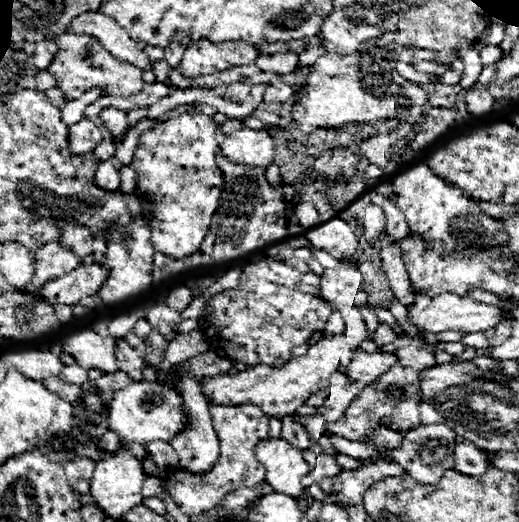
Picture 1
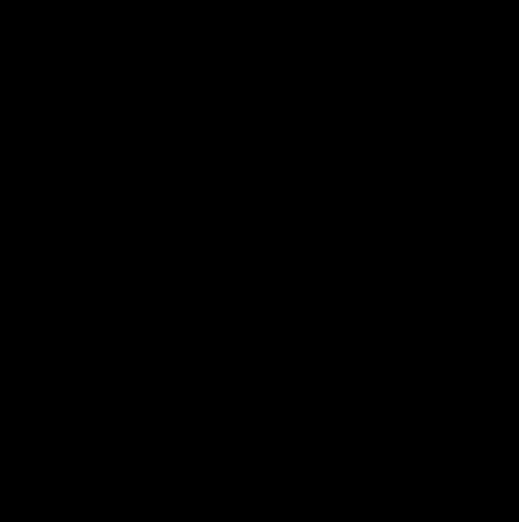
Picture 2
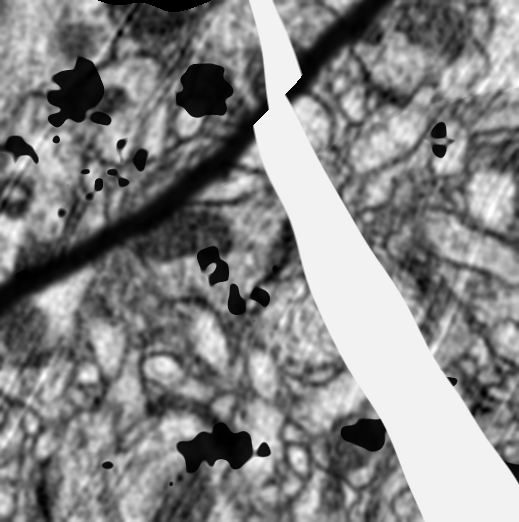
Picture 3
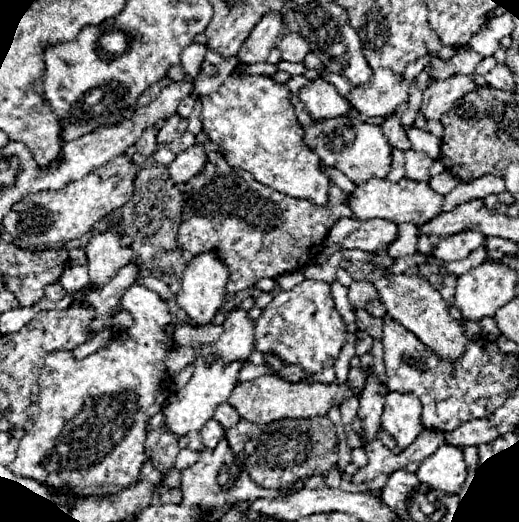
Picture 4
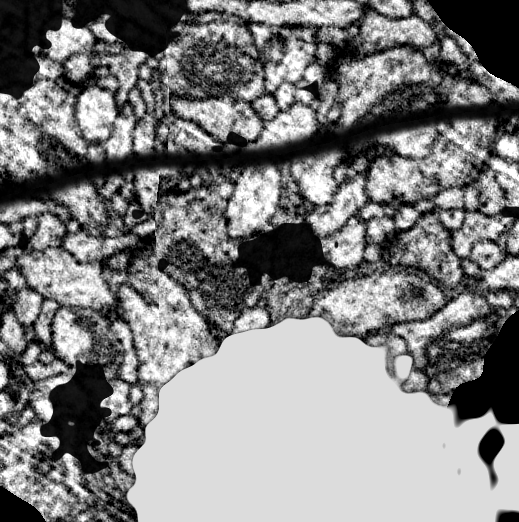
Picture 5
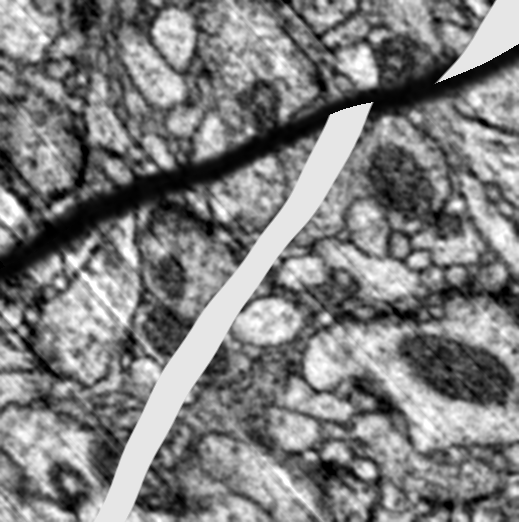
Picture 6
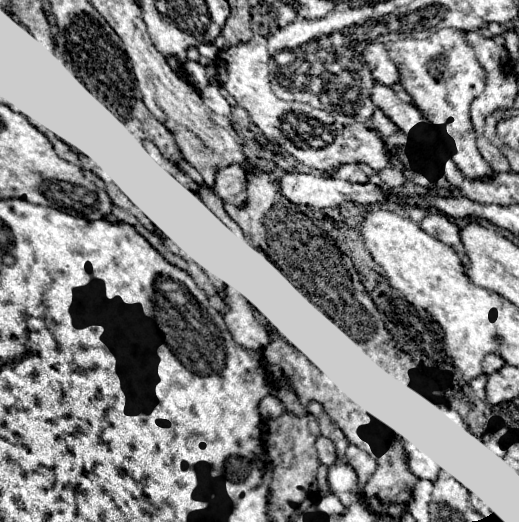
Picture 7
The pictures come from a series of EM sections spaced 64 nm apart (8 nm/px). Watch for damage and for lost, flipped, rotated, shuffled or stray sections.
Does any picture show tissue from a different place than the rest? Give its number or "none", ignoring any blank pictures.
7

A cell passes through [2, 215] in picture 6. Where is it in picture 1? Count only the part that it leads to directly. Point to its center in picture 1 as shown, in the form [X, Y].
[84, 280]

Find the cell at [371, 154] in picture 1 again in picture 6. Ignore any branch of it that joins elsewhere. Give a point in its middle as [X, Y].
[288, 433]

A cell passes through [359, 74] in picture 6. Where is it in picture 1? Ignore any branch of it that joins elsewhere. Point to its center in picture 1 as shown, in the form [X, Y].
[280, 515]

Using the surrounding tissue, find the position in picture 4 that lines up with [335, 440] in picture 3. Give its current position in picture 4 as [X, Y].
[260, 435]

